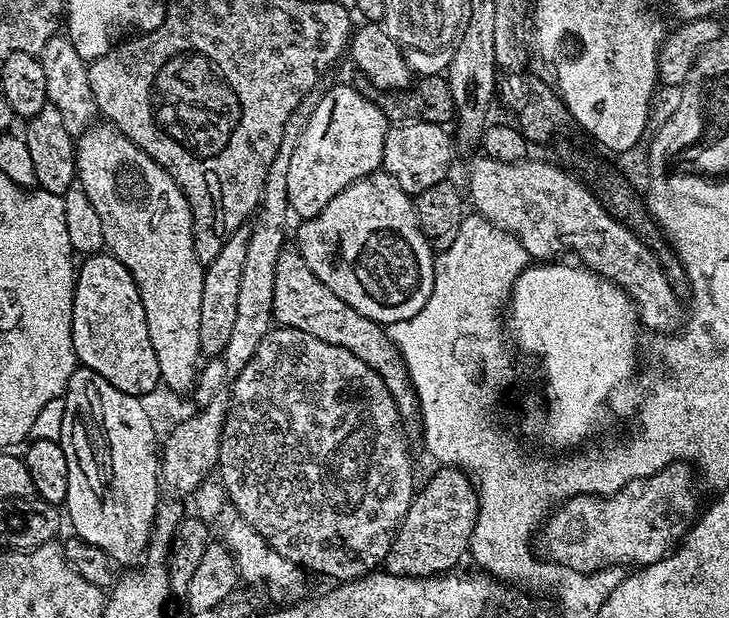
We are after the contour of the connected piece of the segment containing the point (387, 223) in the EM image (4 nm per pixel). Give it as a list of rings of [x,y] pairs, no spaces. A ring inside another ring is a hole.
[[[377,170],[356,180],[330,198],[320,213],[307,217],[301,224],[304,225],[296,232],[294,248],[314,272],[314,277],[359,314],[387,326],[414,318],[414,314],[426,306],[426,298],[430,298],[434,286],[434,249],[422,234],[413,197],[400,189],[390,173]]]

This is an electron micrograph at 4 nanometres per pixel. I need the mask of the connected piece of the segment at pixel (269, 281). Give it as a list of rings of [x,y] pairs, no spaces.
[[[313,90],[286,122],[282,142],[270,170],[266,174],[264,189],[260,195],[258,211],[248,233],[246,246],[246,266],[242,266],[242,282],[238,285],[238,311],[234,318],[234,326],[230,333],[230,342],[226,342],[222,359],[229,377],[235,378],[254,358],[254,350],[258,350],[258,342],[266,338],[266,334],[274,327],[272,307],[274,306],[275,278],[278,258],[284,243],[284,227],[288,224],[290,209],[288,206],[288,191],[286,190],[286,174],[290,174],[290,154],[294,154],[294,146],[298,146],[298,138],[310,118],[314,114],[314,106],[320,101],[321,93]]]

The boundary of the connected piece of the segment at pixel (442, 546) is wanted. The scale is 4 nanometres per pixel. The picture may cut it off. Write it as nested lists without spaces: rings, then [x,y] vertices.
[[[440,466],[437,469],[437,472],[421,488],[419,485],[418,491],[413,495],[412,505],[406,510],[399,528],[392,537],[384,568],[394,576],[431,578],[441,575],[455,569],[452,567],[469,551],[472,532],[476,528],[476,518],[480,515],[477,489],[469,473],[459,467]]]

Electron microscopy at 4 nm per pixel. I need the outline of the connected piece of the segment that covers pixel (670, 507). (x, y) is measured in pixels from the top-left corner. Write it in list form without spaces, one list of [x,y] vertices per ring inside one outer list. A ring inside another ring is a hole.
[[[677,462],[644,480],[625,484],[610,496],[585,494],[563,501],[543,525],[547,559],[582,572],[598,571],[608,565],[643,566],[658,562],[683,540],[698,519],[698,480],[692,472],[689,465]]]

